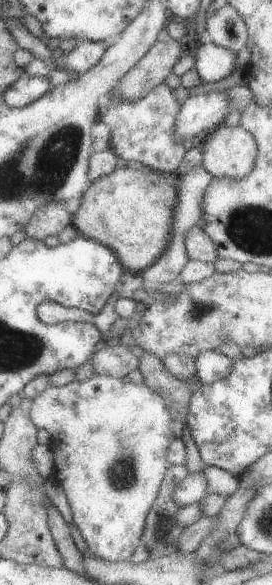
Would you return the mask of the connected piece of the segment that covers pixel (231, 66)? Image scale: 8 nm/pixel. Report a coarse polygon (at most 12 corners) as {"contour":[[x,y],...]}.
{"contour":[[203,41],[195,70],[203,83],[227,82],[237,54]]}

